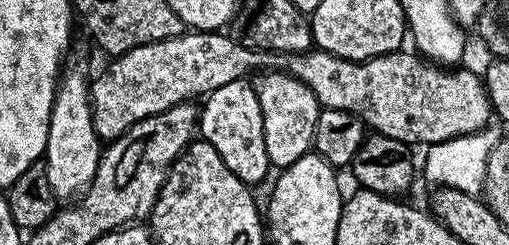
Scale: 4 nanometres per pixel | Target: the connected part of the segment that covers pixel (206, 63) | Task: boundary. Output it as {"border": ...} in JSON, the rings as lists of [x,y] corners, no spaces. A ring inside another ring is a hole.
{"border":[[[184,31],[178,37],[141,45],[113,58],[109,62],[111,65],[102,74],[90,81],[92,123],[96,127],[98,138],[106,143],[112,142],[124,135],[124,131],[131,129],[137,121],[168,111],[174,105],[208,95],[216,87],[224,87],[224,83],[249,78],[253,69],[290,73],[310,88],[312,95],[316,95],[319,106],[357,113],[358,118],[365,121],[373,132],[400,139],[411,147],[417,146],[417,141],[423,141],[423,146],[429,147],[453,137],[477,133],[478,130],[487,128],[486,116],[491,116],[492,113],[486,95],[486,83],[479,74],[477,77],[470,69],[453,69],[431,63],[414,51],[395,51],[356,62],[326,53],[317,47],[311,47],[306,53],[268,53],[244,47],[233,36],[225,37],[226,35],[222,31]]]}

